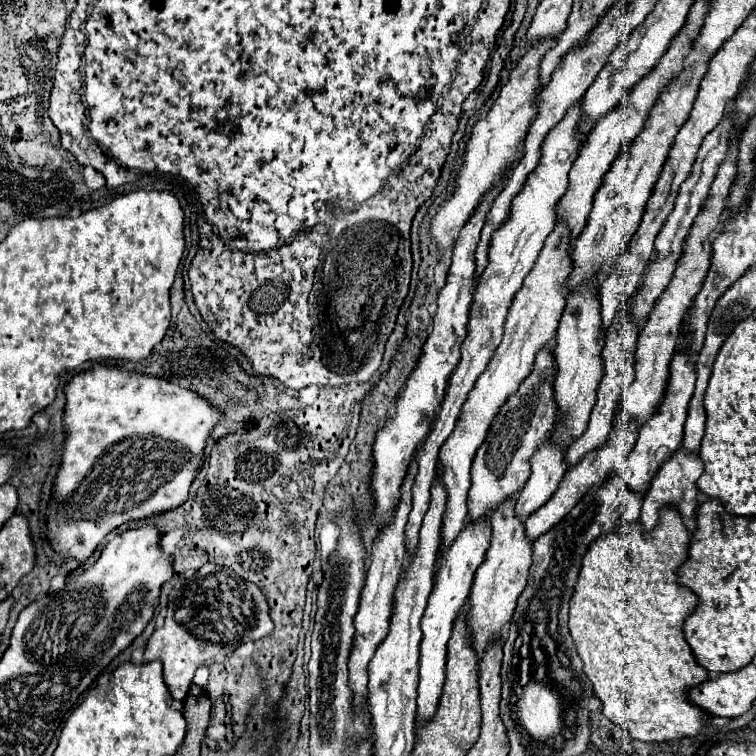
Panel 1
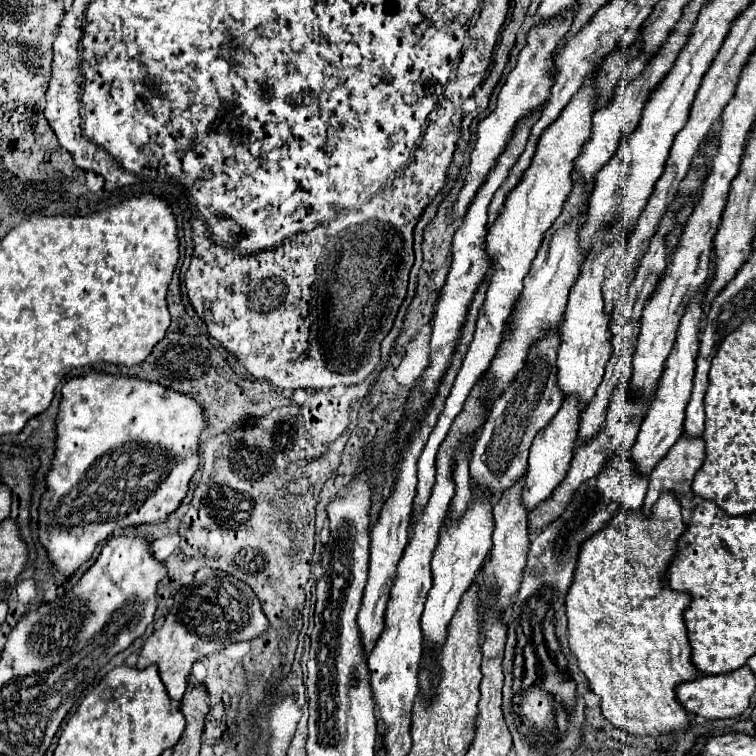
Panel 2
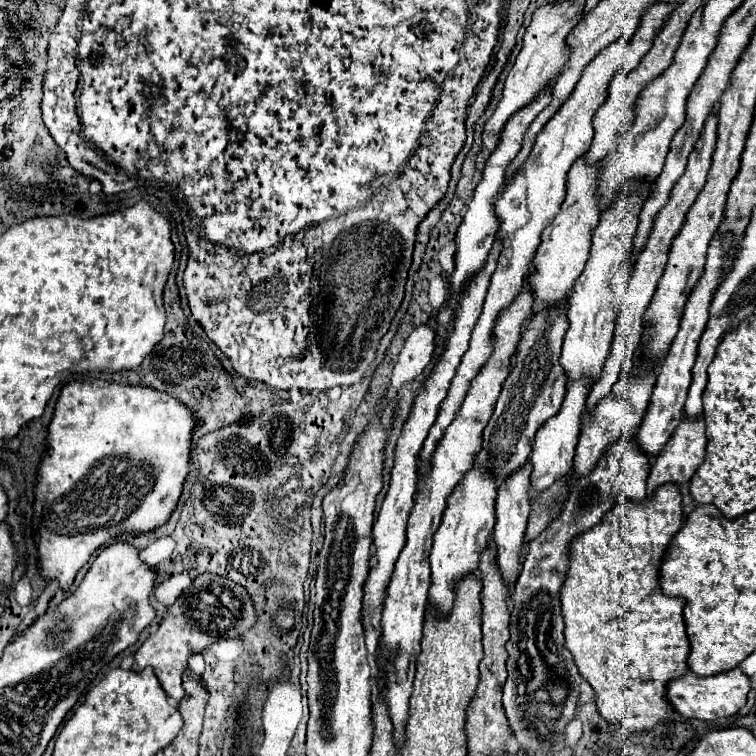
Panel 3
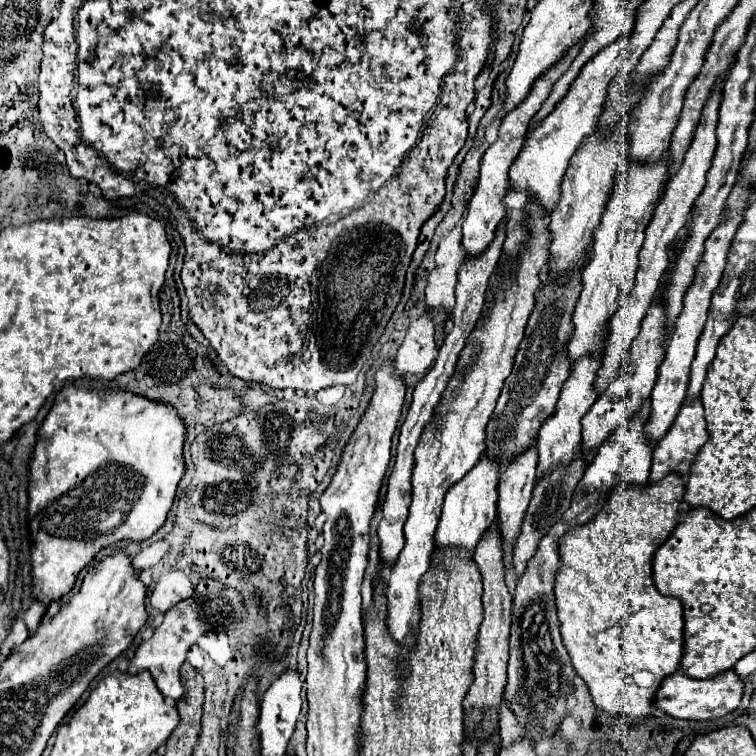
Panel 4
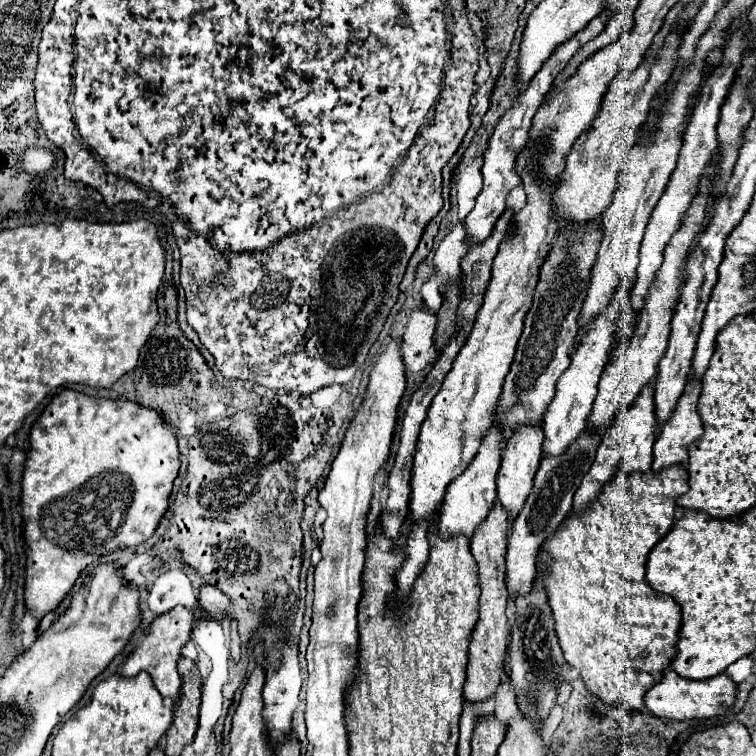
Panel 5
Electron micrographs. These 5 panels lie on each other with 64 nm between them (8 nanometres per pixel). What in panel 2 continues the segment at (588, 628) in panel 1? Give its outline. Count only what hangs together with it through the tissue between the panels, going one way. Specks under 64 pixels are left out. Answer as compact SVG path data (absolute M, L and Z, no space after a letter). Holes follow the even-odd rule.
M664 496L656 504L652 520L644 520L642 510L622 510L604 530L582 544L574 584L566 596L570 650L578 658L578 666L588 678L592 692L602 698L600 708L606 720L634 736L662 736L688 730L692 724L692 714L676 698L680 684L700 678L698 668L690 662L690 642L684 626L684 612L692 600L688 592L674 592L668 584L668 568L684 532L680 504L672 496Z

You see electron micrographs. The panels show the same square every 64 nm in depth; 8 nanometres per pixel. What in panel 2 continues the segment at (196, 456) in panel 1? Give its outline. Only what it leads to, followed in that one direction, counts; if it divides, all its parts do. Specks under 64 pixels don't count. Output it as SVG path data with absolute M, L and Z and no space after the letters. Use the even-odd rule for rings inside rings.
M104 372L70 378L62 386L62 402L56 418L56 456L46 476L46 492L38 510L40 542L48 550L56 570L68 578L118 528L164 522L188 494L190 478L200 464L198 446L204 430L206 416L200 402L158 382Z

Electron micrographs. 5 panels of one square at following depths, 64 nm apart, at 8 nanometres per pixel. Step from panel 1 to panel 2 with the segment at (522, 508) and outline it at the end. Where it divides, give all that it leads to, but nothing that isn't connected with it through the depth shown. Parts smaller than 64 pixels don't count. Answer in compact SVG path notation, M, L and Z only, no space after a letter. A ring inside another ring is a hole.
M564 400L556 418L552 418L552 424L548 424L548 428L544 428L540 436L536 436L530 452L530 468L526 474L526 484L522 488L522 504L526 506L526 510L534 510L564 480L572 460L572 442L576 440L578 434L578 420L580 414L576 412L576 400Z

